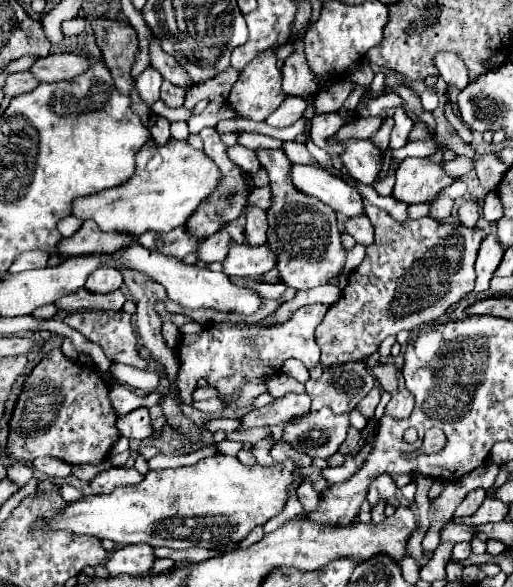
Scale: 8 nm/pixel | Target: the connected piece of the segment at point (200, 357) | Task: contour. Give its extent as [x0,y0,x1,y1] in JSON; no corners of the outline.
[176,304,328,408]

